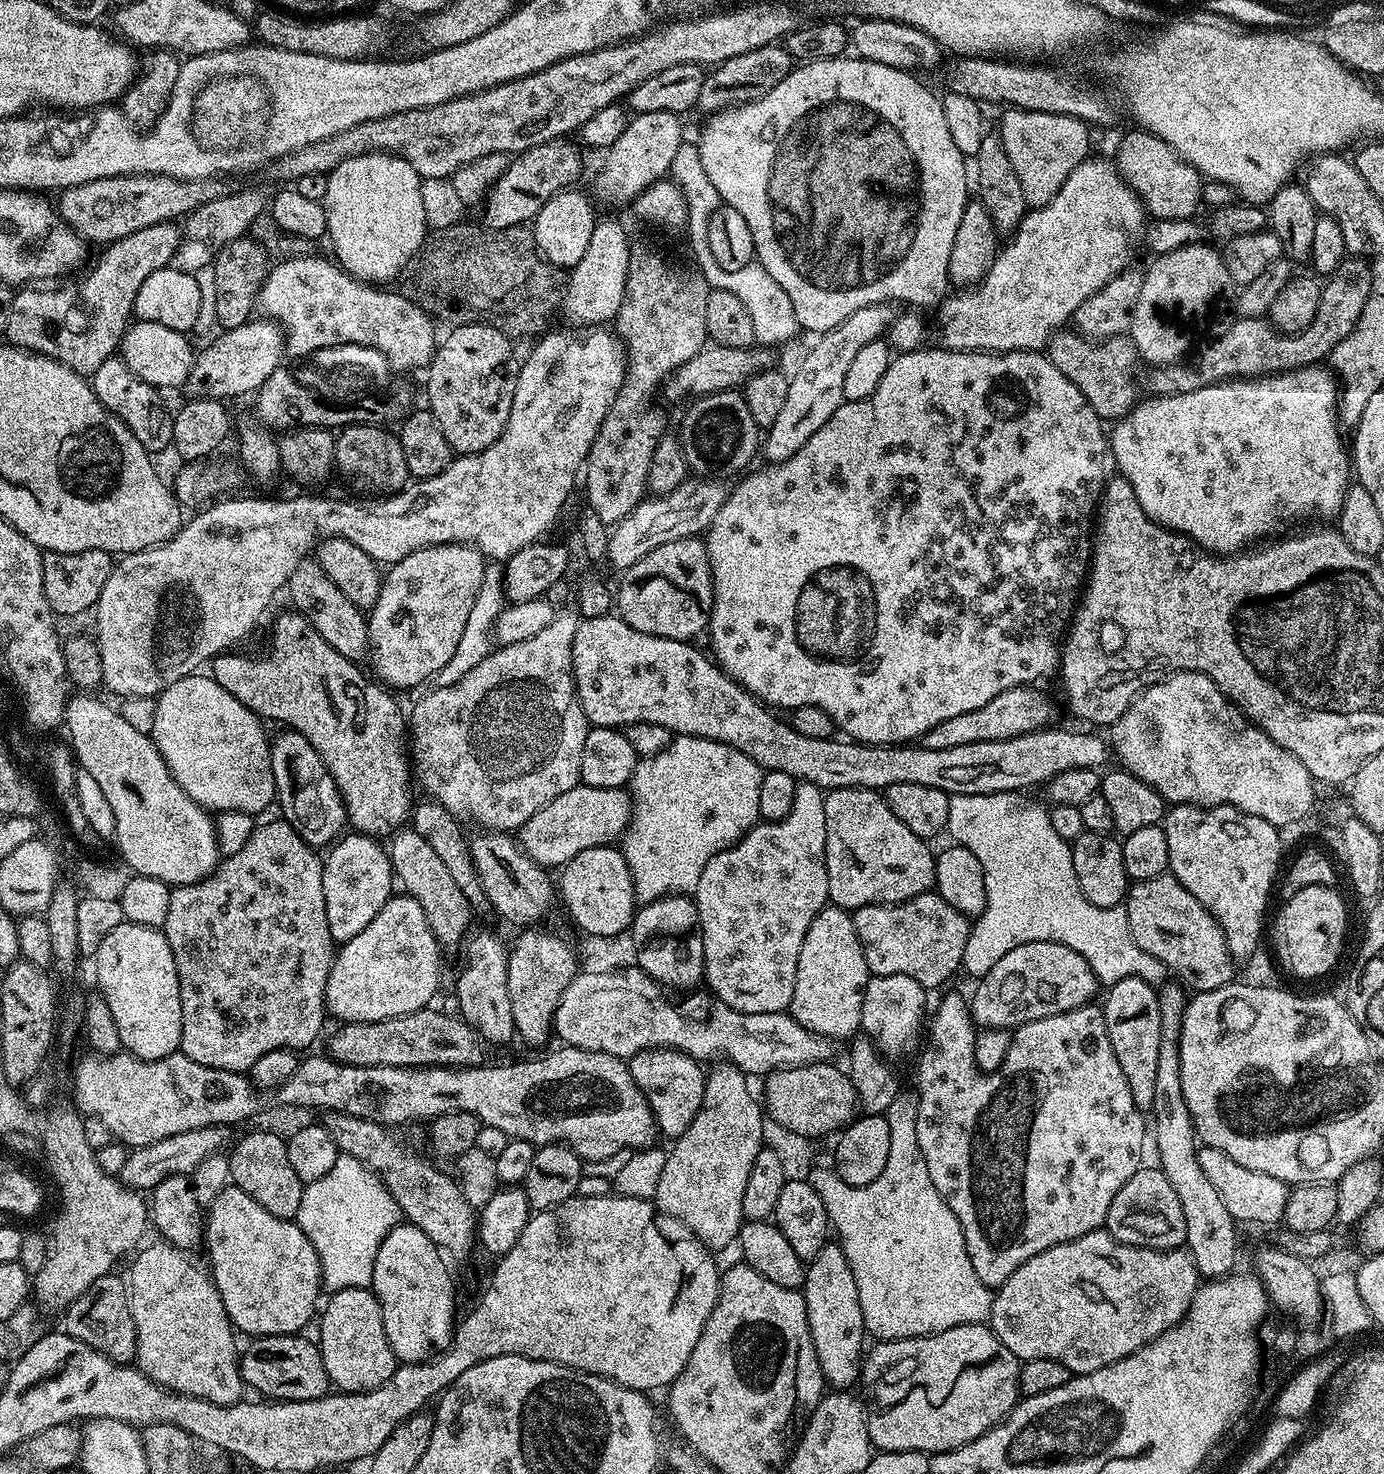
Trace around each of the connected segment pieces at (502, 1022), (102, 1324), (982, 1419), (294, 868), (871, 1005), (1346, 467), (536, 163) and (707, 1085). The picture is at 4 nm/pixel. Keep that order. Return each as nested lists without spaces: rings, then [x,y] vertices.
[[[476,932],[463,941],[464,969],[456,980],[458,1015],[489,1045],[508,1044],[516,1036],[510,1010],[510,990],[506,990],[509,949],[492,932]]]
[[[116,1274],[98,1278],[83,1294],[63,1309],[62,1331],[86,1346],[98,1350],[116,1364],[132,1364],[136,1358],[136,1331],[134,1318],[128,1305],[128,1290],[123,1279]]]
[[[984,1324],[954,1326],[933,1336],[873,1343],[862,1360],[871,1447],[880,1452],[949,1452],[974,1442],[974,1438],[1005,1420],[1008,1411],[1021,1399],[1020,1365],[1021,1361]]]
[[[283,818],[272,820],[269,824],[257,823],[250,834],[246,846],[238,850],[238,854],[226,856],[217,864],[204,880],[193,884],[182,884],[172,888],[170,894],[170,910],[166,914],[166,922],[162,929],[164,937],[170,942],[170,950],[174,954],[174,962],[180,979],[180,1001],[182,1002],[182,1038],[179,1051],[194,1062],[202,1062],[202,1066],[210,1066],[218,1070],[247,1073],[262,1058],[262,1054],[270,1054],[270,1050],[290,1048],[301,1050],[308,1048],[320,1036],[324,1028],[324,991],[326,978],[330,978],[334,959],[334,941],[330,934],[330,922],[326,922],[326,894],[322,894],[322,870],[324,861],[317,849],[311,848],[299,834],[294,825]]]
[[[902,974],[872,976],[864,988],[860,1019],[863,1035],[869,1036],[885,1057],[893,1058],[892,1056],[900,1056],[903,1052],[910,1051],[916,1035],[919,1032],[921,1035],[922,1025],[926,1020],[924,996],[926,990],[918,982],[914,982],[914,978],[906,978]]]
[[[1310,364],[1305,368],[1295,368],[1273,376],[1257,376],[1254,380],[1223,380],[1221,384],[1202,386],[1202,390],[1190,390],[1190,394],[1149,395],[1147,399],[1141,399],[1111,425],[1110,456],[1111,459],[1116,459],[1115,471],[1124,476],[1126,482],[1130,482],[1134,498],[1138,498],[1138,506],[1142,506],[1142,510],[1146,510],[1146,514],[1154,522],[1182,533],[1203,551],[1236,554],[1260,542],[1255,540],[1278,531],[1280,524],[1288,524],[1291,520],[1308,520],[1311,516],[1339,517],[1344,493],[1350,487],[1350,452],[1346,447],[1346,440],[1340,437],[1342,428],[1337,415],[1338,380],[1327,367],[1324,369],[1320,364]]]
[[[561,138],[534,146],[530,150],[513,155],[508,168],[496,179],[483,201],[483,223],[489,228],[515,228],[535,221],[538,210],[554,194],[571,189],[580,176],[581,149],[575,143]]]
[[[727,1062],[715,1065],[713,1072],[707,1073],[702,1094],[702,1106],[681,1136],[675,1137],[672,1149],[667,1149],[665,1166],[658,1180],[654,1204],[661,1213],[669,1212],[677,1216],[688,1227],[687,1231],[695,1236],[705,1248],[717,1250],[735,1241],[740,1234],[740,1226],[745,1218],[742,1214],[742,1193],[746,1190],[746,1178],[750,1176],[750,1166],[760,1153],[764,1143],[762,1126],[766,1119],[759,1099],[752,1097],[748,1089],[749,1077],[740,1069]]]

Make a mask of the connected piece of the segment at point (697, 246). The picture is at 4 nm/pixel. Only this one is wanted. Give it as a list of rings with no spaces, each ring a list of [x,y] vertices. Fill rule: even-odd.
[[[686,140],[680,144],[671,162],[668,178],[678,187],[685,200],[687,220],[684,230],[685,233],[688,232],[688,248],[694,260],[693,265],[707,282],[709,289],[730,290],[730,294],[735,294],[745,304],[754,326],[757,345],[777,346],[776,344],[784,344],[787,340],[794,339],[796,332],[801,331],[798,318],[794,318],[794,305],[790,302],[790,294],[786,294],[786,290],[782,290],[782,286],[774,282],[770,270],[766,270],[758,262],[753,262],[739,270],[728,272],[714,257],[709,244],[709,218],[722,206],[722,201],[714,182],[710,182],[706,170],[702,167],[700,149],[695,143],[690,144]]]

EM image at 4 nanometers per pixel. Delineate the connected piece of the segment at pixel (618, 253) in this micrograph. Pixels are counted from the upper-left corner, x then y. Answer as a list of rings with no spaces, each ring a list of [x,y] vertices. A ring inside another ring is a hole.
[[[597,219],[590,246],[586,246],[586,254],[582,254],[582,262],[575,264],[566,276],[562,316],[564,312],[565,318],[572,323],[569,325],[604,326],[615,321],[622,306],[631,252],[630,239],[618,221]]]

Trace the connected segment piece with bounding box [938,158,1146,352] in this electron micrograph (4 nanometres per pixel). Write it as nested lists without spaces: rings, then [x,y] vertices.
[[[1084,159],[1074,169],[1070,178],[1066,178],[1066,182],[1062,182],[1058,194],[1054,194],[1054,198],[1050,198],[1050,202],[1033,207],[1025,215],[1024,221],[1017,226],[1015,232],[1011,233],[1009,240],[1012,241],[1009,244],[1007,241],[997,252],[990,270],[983,276],[978,286],[965,287],[963,290],[957,291],[960,292],[957,296],[948,294],[940,301],[938,305],[938,311],[940,311],[939,343],[943,347],[958,352],[1035,352],[1043,349],[1047,345],[1048,339],[1052,337],[1052,333],[1061,331],[1071,321],[1073,314],[1078,310],[1078,306],[1082,306],[1082,302],[1086,302],[1086,298],[1090,298],[1090,294],[1098,294],[1098,290],[1102,290],[1102,286],[1106,286],[1106,282],[1110,282],[1110,278],[1114,278],[1120,272],[1123,272],[1135,261],[1132,259],[1136,256],[1136,247],[1139,244],[1141,247],[1146,236],[1146,209],[1144,204],[1136,195],[1134,189],[1120,177],[1120,171],[1117,170],[1111,159],[1092,159]]]

